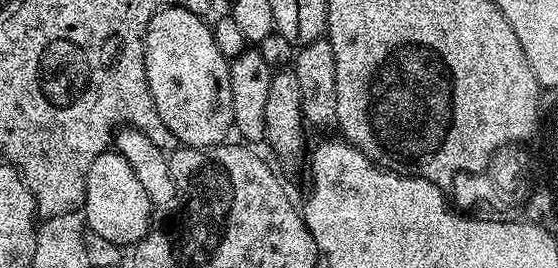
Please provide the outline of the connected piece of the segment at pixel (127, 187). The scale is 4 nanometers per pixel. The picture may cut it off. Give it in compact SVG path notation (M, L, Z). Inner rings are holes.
M117 152L96 156L86 177L84 217L89 233L104 236L104 240L112 240L112 244L117 246L130 248L149 230L152 221L150 213L152 207L148 192L144 192L136 172L132 172L132 164L128 164L128 160Z

